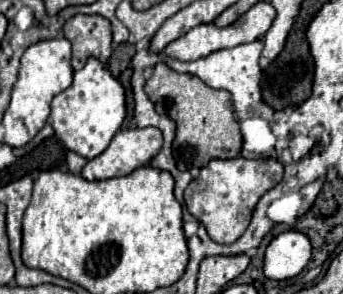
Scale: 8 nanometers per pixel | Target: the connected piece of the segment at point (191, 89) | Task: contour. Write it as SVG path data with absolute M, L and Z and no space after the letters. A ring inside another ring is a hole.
M157 62L153 76L145 84L145 92L155 104L155 110L177 124L173 156L179 170L203 168L211 158L237 158L241 154L241 130L233 116L231 94L227 90L209 88L197 76L179 74L167 64Z

